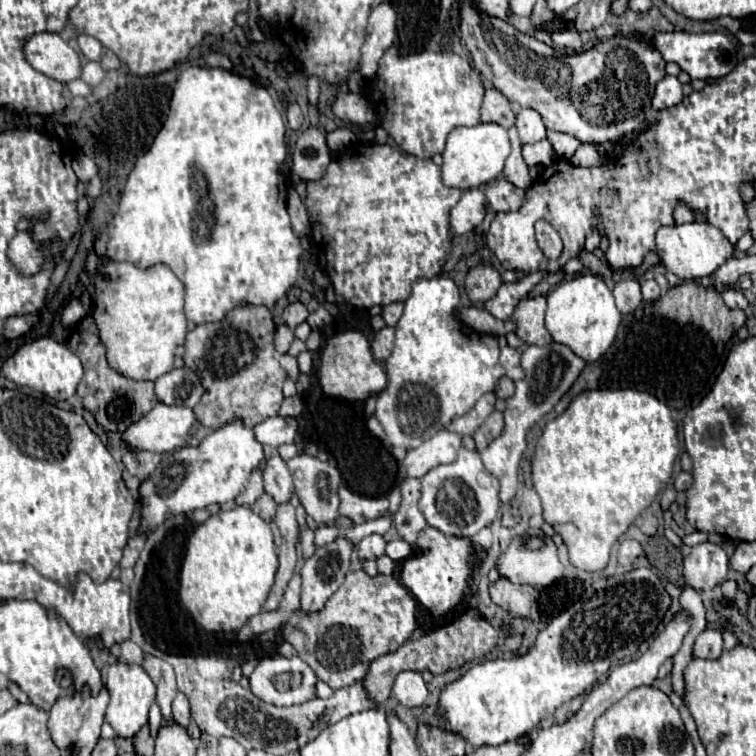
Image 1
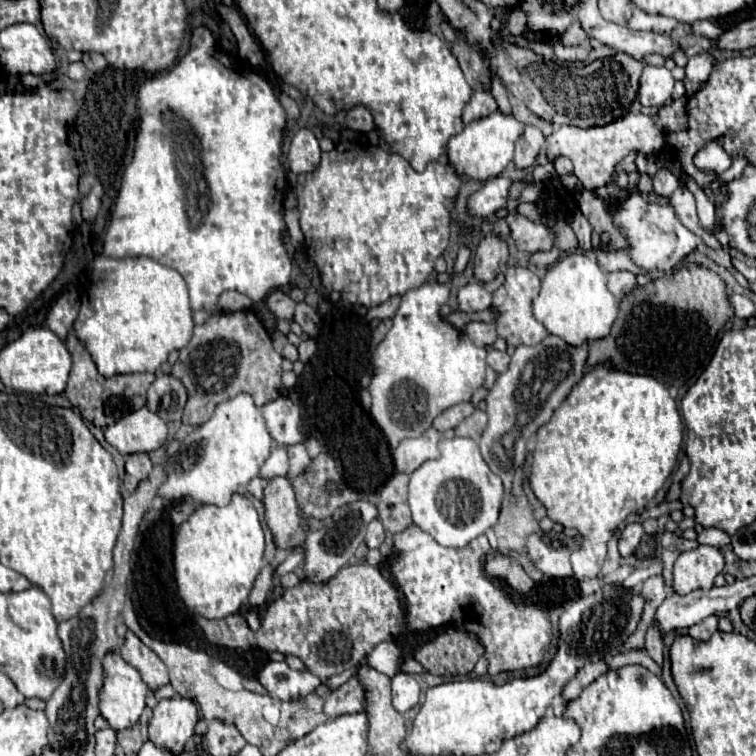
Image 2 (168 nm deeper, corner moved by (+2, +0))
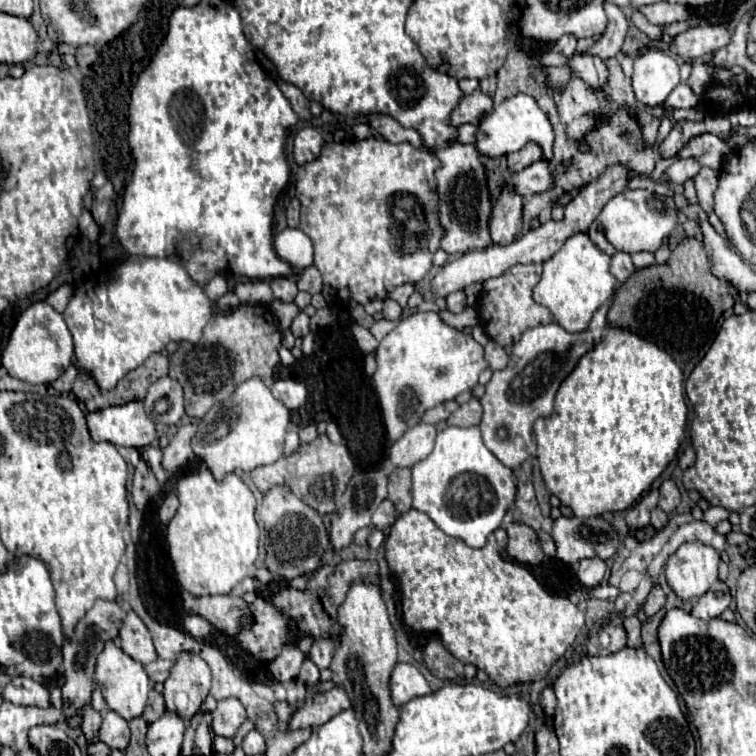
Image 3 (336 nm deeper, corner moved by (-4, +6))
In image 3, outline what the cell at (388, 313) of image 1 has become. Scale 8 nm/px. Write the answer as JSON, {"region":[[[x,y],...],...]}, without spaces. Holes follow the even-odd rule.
{"region":[[[402,284],[402,286],[398,286],[398,288],[390,294],[390,298],[392,298],[392,300],[396,300],[396,302],[404,308],[412,292],[414,292],[414,286],[412,286],[412,284]]]}

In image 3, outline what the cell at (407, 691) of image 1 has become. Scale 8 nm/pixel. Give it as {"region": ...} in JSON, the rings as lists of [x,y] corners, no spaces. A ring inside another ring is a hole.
{"region":[[[404,662],[396,664],[390,676],[390,696],[392,696],[394,706],[400,708],[408,700],[416,696],[426,696],[428,692],[432,690],[416,666],[404,664]]]}

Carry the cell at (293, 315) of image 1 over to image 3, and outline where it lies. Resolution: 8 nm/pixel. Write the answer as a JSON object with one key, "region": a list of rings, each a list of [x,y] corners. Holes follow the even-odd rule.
{"region":[[[272,278],[270,286],[274,292],[274,298],[278,298],[282,302],[292,302],[298,292],[296,280],[292,280],[292,278]]]}

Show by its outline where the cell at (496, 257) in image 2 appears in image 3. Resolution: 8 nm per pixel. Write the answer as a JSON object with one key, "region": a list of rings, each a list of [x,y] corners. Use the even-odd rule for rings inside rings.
{"region":[[[506,184],[492,208],[490,218],[492,242],[496,244],[514,242],[520,236],[520,230],[522,230],[522,196],[516,194],[510,184]]]}

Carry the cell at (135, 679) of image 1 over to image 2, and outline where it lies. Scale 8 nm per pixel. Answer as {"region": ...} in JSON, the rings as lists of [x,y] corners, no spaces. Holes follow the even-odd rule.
{"region":[[[106,654],[104,658],[104,672],[106,672],[106,680],[100,692],[100,714],[108,720],[108,724],[112,726],[112,730],[126,730],[130,726],[134,726],[134,722],[138,722],[140,714],[146,708],[146,696],[150,694],[148,686],[144,684],[144,680],[140,678],[140,672],[130,666],[120,654]]]}

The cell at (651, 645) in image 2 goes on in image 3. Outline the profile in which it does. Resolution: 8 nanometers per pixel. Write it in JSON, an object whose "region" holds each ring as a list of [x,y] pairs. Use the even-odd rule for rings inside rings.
{"region":[[[656,584],[652,590],[650,590],[650,594],[648,594],[648,598],[646,598],[646,602],[644,602],[644,612],[646,612],[646,616],[652,616],[652,614],[656,614],[662,606],[664,606],[664,600],[666,600],[666,596],[664,596],[664,590]]]}

